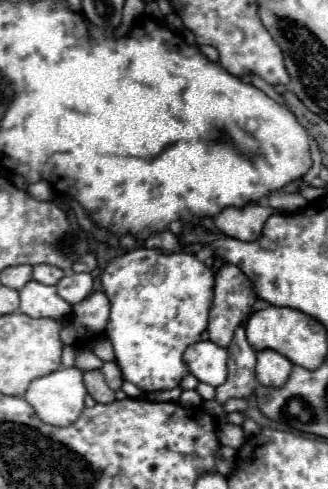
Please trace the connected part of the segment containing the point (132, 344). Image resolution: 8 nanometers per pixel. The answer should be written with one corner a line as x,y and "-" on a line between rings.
138,248
106,266
102,286
110,300
106,338
114,346
122,378
136,384
142,392
180,386
188,374
182,354
190,344
200,342
208,326
208,310
214,298
214,272
194,254
164,254

